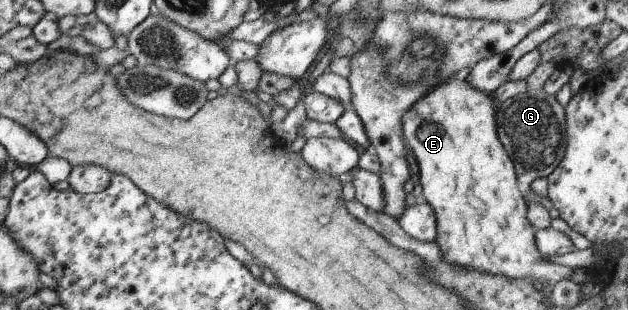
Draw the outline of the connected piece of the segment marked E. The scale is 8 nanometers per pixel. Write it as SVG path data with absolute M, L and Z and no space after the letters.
M464 75L452 76L418 98L402 114L400 122L405 145L416 160L422 196L436 216L435 241L441 260L452 266L504 276L506 280L550 283L562 278L570 280L572 268L544 260L536 248L535 231L526 218L527 203L523 198L523 190L517 183L514 165L496 134L495 101L490 93L472 88Z

